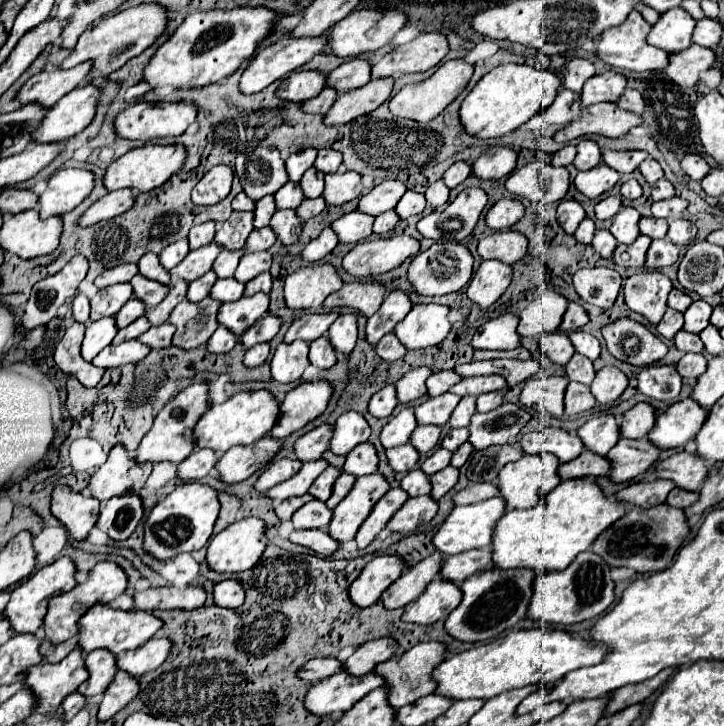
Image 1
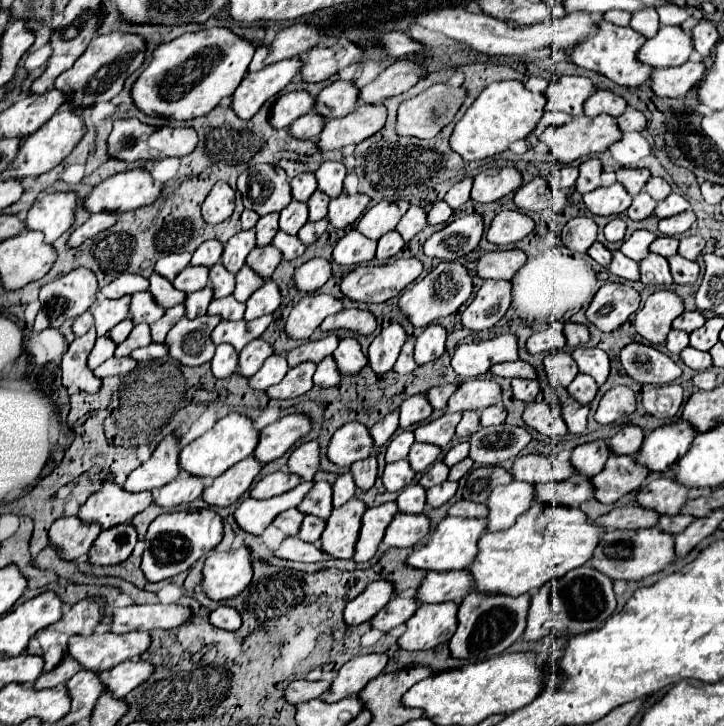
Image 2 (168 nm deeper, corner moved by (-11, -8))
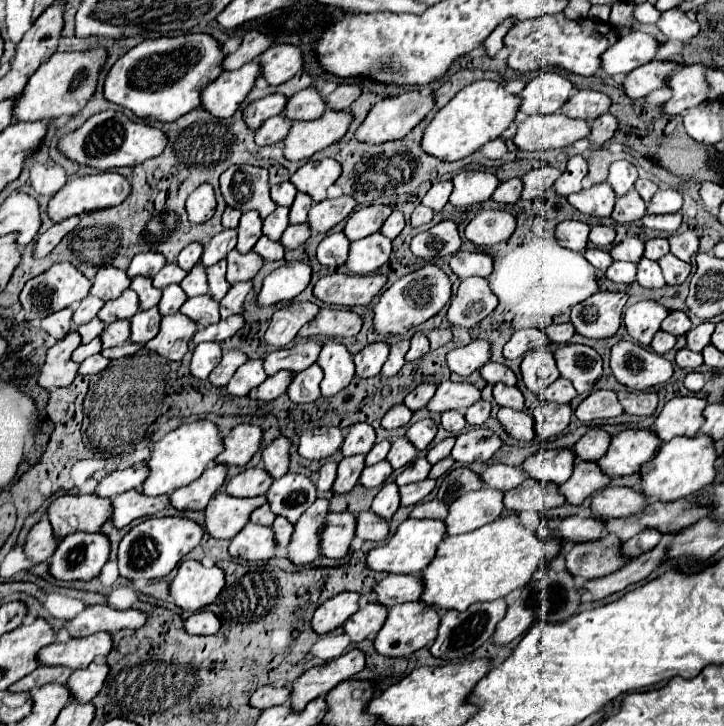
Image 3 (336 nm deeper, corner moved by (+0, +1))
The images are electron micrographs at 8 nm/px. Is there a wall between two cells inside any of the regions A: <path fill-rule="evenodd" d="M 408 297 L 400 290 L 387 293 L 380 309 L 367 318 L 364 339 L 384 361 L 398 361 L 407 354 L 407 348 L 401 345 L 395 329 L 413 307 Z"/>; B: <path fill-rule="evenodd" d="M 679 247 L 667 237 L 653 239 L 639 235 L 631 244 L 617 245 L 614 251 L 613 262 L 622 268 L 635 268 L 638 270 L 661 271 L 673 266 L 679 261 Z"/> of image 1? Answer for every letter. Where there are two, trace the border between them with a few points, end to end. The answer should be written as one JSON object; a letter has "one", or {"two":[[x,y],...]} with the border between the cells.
{"A":{"two":[[394,332],[389,331],[386,333],[374,347]]},"B":{"two":[[653,239],[646,251],[645,269]]}}

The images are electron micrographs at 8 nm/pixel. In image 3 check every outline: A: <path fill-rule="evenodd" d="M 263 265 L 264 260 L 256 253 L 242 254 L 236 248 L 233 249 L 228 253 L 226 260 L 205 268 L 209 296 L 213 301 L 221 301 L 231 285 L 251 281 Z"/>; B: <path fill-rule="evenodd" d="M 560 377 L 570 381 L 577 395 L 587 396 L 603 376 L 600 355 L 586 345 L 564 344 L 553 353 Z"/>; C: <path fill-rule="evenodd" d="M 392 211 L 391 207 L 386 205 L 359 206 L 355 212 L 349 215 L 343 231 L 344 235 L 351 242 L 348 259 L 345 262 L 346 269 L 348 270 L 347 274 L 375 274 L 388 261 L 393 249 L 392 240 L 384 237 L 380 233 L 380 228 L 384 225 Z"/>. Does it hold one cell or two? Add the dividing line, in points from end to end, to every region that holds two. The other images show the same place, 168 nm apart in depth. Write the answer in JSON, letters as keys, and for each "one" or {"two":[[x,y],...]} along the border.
{"A":{"two":[[226,260],[224,279],[230,286]]},"B":"one","C":{"two":[[379,232],[374,232],[371,235],[351,242]]}}

